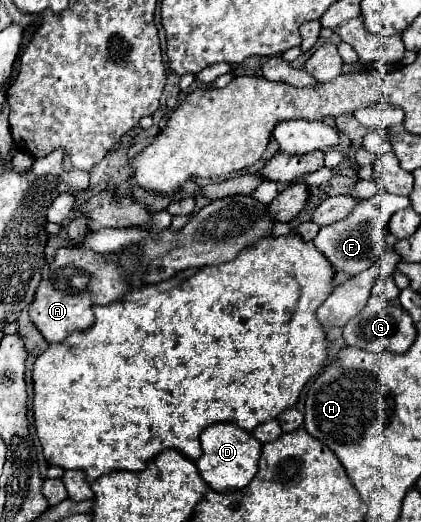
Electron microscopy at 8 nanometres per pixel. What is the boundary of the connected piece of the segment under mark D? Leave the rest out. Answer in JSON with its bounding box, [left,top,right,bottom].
[196,422,262,492]

